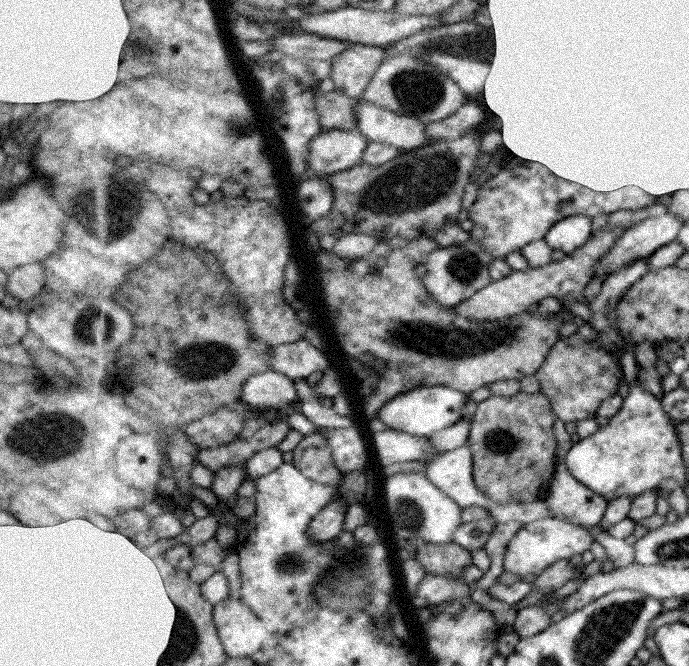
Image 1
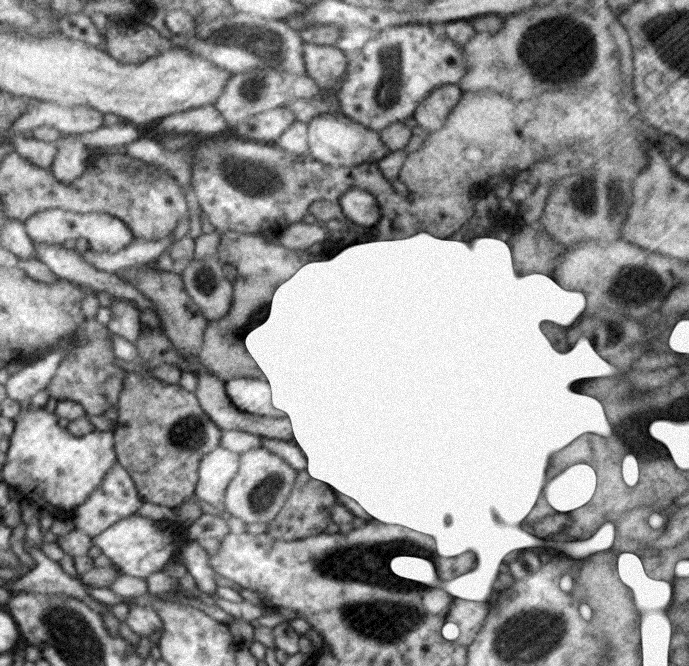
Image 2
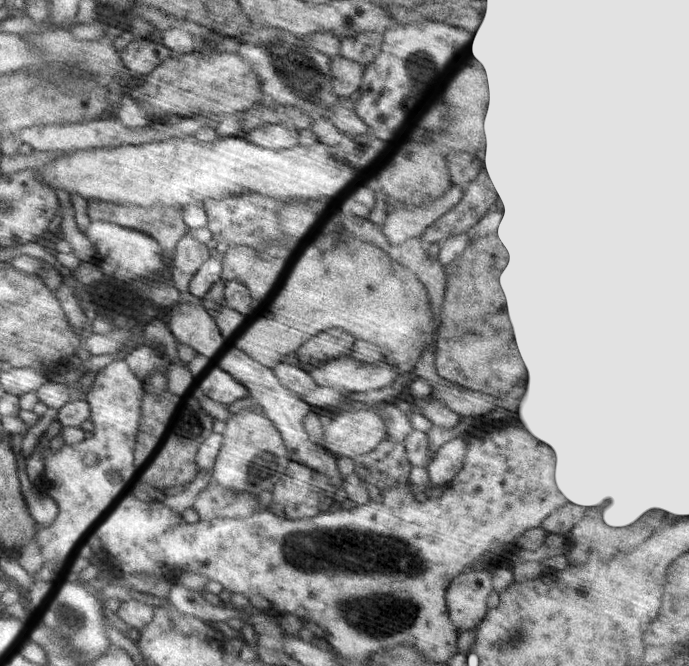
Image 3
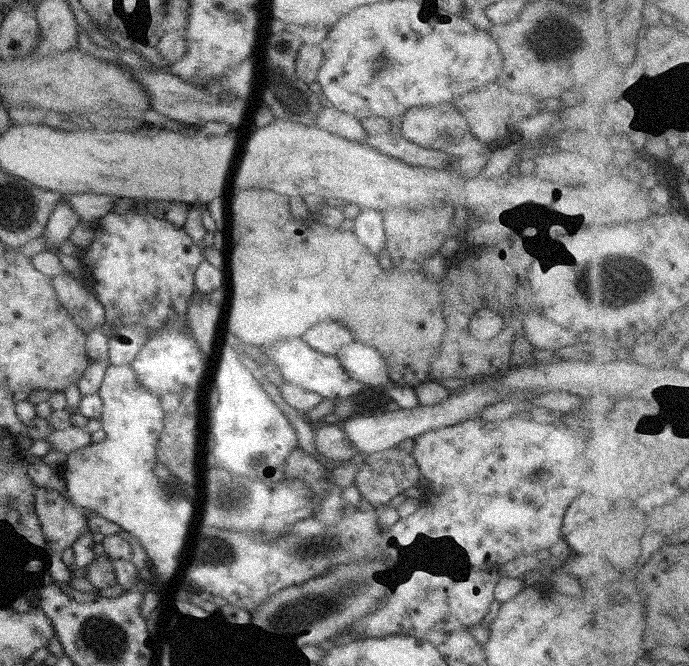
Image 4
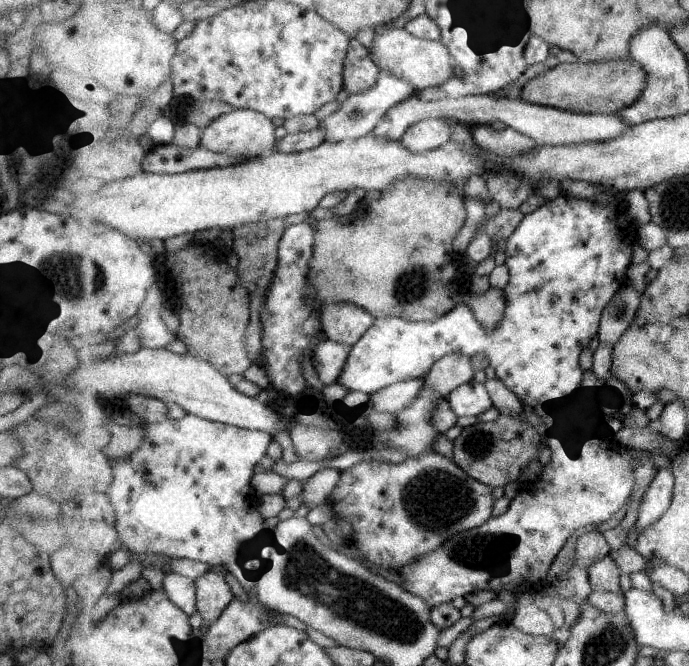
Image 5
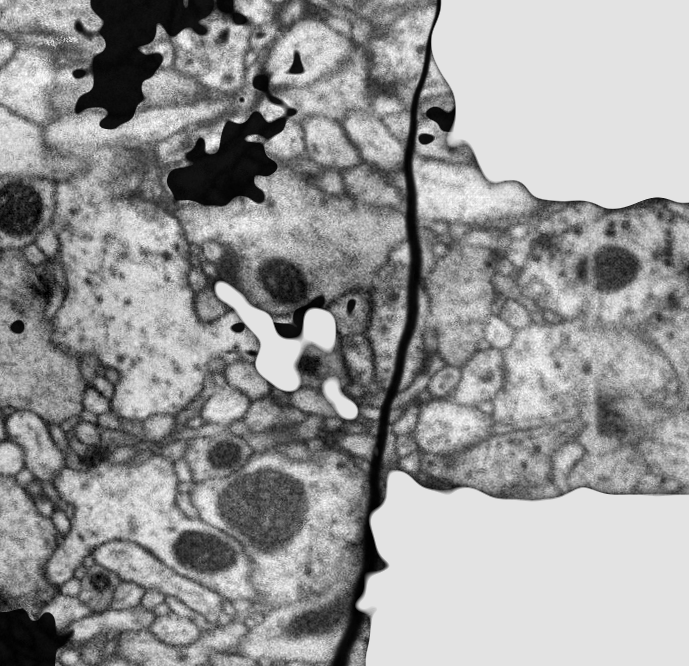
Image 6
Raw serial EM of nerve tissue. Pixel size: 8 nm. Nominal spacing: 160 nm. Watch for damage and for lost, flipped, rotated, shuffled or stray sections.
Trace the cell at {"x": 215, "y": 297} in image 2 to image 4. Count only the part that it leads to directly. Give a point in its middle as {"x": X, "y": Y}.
{"x": 252, "y": 436}

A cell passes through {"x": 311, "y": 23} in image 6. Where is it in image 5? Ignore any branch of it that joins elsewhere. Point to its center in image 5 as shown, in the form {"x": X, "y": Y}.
{"x": 427, "y": 64}

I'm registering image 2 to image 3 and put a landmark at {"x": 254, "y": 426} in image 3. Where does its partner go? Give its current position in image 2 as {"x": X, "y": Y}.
{"x": 266, "y": 435}

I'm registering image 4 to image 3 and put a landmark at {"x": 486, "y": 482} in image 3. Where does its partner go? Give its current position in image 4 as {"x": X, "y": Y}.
{"x": 487, "y": 485}

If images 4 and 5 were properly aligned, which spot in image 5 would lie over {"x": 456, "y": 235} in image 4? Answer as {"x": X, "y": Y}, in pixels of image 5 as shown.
{"x": 222, "y": 237}

